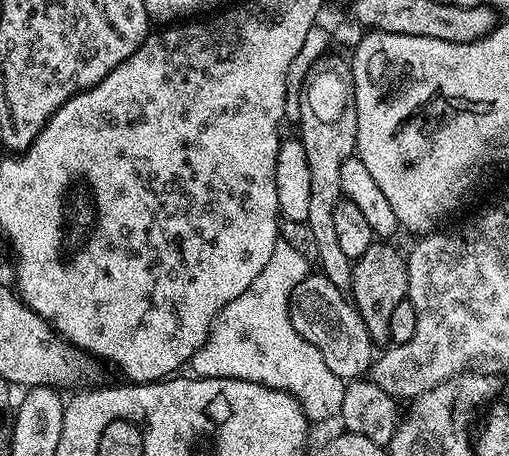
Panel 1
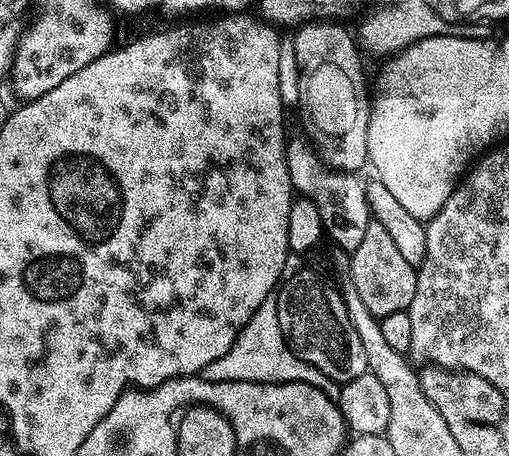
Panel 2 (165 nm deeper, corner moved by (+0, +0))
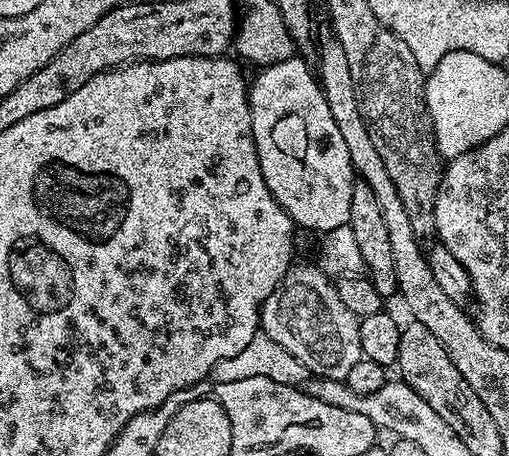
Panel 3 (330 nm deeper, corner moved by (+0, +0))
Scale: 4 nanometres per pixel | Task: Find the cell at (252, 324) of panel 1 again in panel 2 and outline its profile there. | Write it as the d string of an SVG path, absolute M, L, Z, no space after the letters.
M269 298L254 310L254 314L240 328L239 334L234 338L234 346L218 358L218 362L210 362L202 373L203 379L212 384L222 382L263 382L266 384L281 384L282 382L306 382L315 388L325 390L333 387L330 378L326 378L314 366L310 366L301 356L293 352L287 338L282 334L282 326L278 322L278 310L275 299Z

